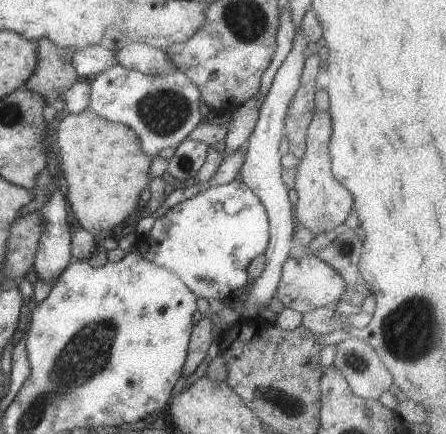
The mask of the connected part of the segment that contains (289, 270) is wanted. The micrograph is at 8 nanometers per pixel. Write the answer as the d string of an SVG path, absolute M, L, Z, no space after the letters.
M306 254L300 257L292 255L282 264L276 297L283 307L304 314L312 308L336 304L345 286L344 280L315 255Z

